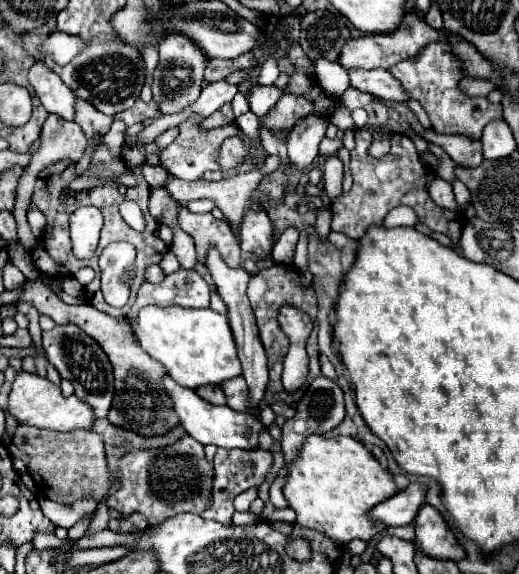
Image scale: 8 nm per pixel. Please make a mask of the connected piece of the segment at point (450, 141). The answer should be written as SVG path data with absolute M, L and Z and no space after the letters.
M418 128L418 134L432 142L432 144L440 144L448 156L458 164L458 166L466 166L466 168L476 168L482 164L482 144L478 140L468 140L466 136L446 136L446 134L436 134L434 130L424 130Z

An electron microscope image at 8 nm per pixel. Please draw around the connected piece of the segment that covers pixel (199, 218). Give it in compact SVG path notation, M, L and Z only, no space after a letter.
M182 206L182 228L196 242L198 262L206 264L208 252L214 248L214 250L220 252L222 260L230 268L240 268L242 266L242 258L240 258L242 250L240 250L238 238L234 236L232 228L226 222L216 220L210 212L192 214L188 208Z

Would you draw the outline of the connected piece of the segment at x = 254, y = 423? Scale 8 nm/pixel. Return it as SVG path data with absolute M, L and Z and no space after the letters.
M164 376L162 378L164 384L164 392L166 396L172 400L174 410L180 418L182 428L200 444L214 444L214 446L222 446L222 448L242 448L242 450L252 450L258 448L258 432L262 430L262 422L250 414L242 414L236 412L228 406L212 406L206 400L200 400L200 396L190 390L184 388L180 384L176 384L172 378Z

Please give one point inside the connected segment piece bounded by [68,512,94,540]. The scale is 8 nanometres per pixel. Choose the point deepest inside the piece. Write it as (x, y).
(79, 529)

